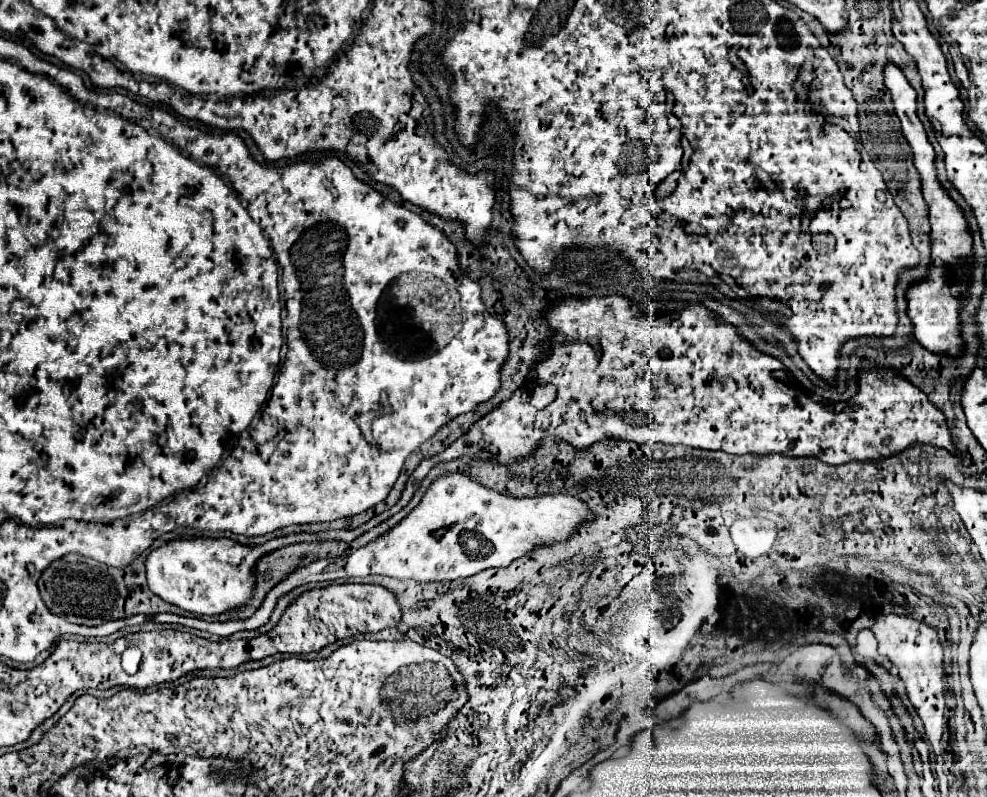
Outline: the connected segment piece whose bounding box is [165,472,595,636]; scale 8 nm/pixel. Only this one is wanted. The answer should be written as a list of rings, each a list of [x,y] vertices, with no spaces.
[[[455,472],[445,474],[431,484],[421,504],[391,532],[379,540],[363,546],[363,550],[353,552],[349,558],[327,558],[317,560],[305,568],[299,568],[281,584],[277,584],[263,600],[261,608],[247,620],[231,622],[205,622],[199,618],[183,618],[175,614],[165,614],[167,624],[185,624],[189,628],[207,630],[217,636],[231,636],[239,630],[257,630],[269,622],[277,600],[297,586],[309,582],[323,582],[349,576],[383,574],[393,578],[413,578],[419,582],[433,580],[457,580],[467,578],[487,568],[505,568],[523,554],[533,552],[539,546],[551,546],[569,540],[573,532],[595,520],[591,508],[575,496],[549,494],[535,498],[509,498],[487,490],[469,476]]]

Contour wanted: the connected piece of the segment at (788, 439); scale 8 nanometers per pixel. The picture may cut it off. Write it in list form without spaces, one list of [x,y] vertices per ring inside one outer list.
[[[607,296],[607,298],[589,298],[589,300],[565,300],[563,304],[557,304],[555,308],[551,308],[551,312],[547,314],[547,322],[551,324],[551,328],[555,328],[555,336],[553,336],[553,348],[551,348],[551,354],[547,360],[543,360],[541,364],[537,364],[537,376],[531,376],[533,382],[541,382],[541,384],[555,384],[557,388],[557,398],[545,406],[543,410],[537,410],[529,404],[529,396],[527,394],[527,388],[523,390],[517,390],[509,400],[505,400],[497,410],[489,412],[487,416],[483,416],[479,422],[475,422],[467,434],[463,434],[459,440],[455,440],[447,450],[443,450],[441,454],[433,456],[433,458],[427,458],[423,460],[417,470],[411,474],[405,490],[403,490],[403,496],[401,500],[389,508],[387,512],[383,512],[381,516],[375,516],[373,520],[369,520],[367,524],[355,528],[355,530],[329,530],[329,532],[323,532],[323,534],[315,534],[317,540],[343,540],[343,542],[353,542],[355,538],[359,538],[361,534],[365,534],[367,530],[375,528],[377,524],[381,524],[383,520],[391,518],[393,514],[397,514],[403,506],[407,506],[407,502],[413,498],[413,494],[417,492],[419,488],[419,482],[429,474],[429,470],[439,464],[439,462],[451,462],[451,460],[457,460],[457,458],[477,458],[477,456],[485,456],[489,454],[489,460],[493,462],[499,462],[499,464],[515,464],[517,460],[521,458],[527,458],[531,456],[541,440],[553,436],[557,440],[563,440],[567,444],[571,444],[575,450],[587,450],[591,444],[603,440],[603,438],[615,438],[615,440],[631,440],[631,442],[637,442],[637,444],[643,444],[643,442],[661,442],[661,444],[685,444],[685,446],[691,446],[691,448],[705,448],[705,450],[721,450],[721,452],[727,452],[727,454],[755,454],[755,456],[769,456],[769,454],[783,454],[783,456],[791,456],[791,458],[809,458],[809,456],[815,456],[819,458],[821,462],[825,464],[831,464],[831,466],[841,466],[841,464],[847,464],[847,462],[871,462],[871,460],[883,460],[883,458],[889,458],[889,456],[895,456],[895,454],[901,454],[903,450],[907,450],[909,446],[913,444],[929,444],[929,446],[935,446],[935,448],[943,448],[951,454],[957,454],[959,450],[955,448],[953,444],[953,438],[951,438],[951,432],[947,428],[947,422],[945,422],[945,416],[943,412],[933,406],[927,398],[925,392],[921,392],[917,386],[913,386],[909,380],[897,376],[895,372],[891,370],[879,370],[879,368],[873,368],[871,362],[865,362],[865,372],[859,376],[859,392],[853,396],[853,400],[849,404],[843,406],[843,410],[823,410],[819,408],[817,404],[817,396],[813,394],[807,394],[805,390],[801,390],[795,380],[791,378],[791,374],[783,368],[783,364],[777,360],[777,358],[771,358],[771,356],[765,356],[761,354],[753,344],[745,342],[735,326],[731,324],[723,324],[719,322],[703,304],[693,304],[689,308],[683,308],[681,310],[681,316],[657,316],[655,320],[647,320],[645,316],[641,316],[641,312],[637,308],[631,306],[631,302],[623,296]]]

